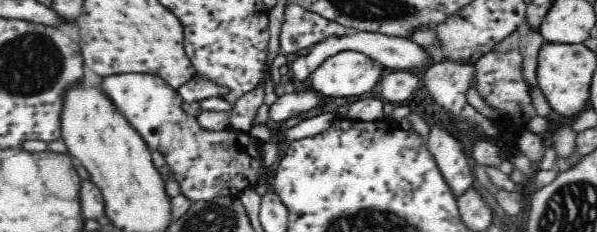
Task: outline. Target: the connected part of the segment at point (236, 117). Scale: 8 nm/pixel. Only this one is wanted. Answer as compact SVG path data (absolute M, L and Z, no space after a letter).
M265 64L263 67L263 76L261 82L250 90L247 94L243 93L235 102L233 108L229 111L231 119L231 128L245 131L251 130L256 124L257 112L259 107L265 104L265 87L268 78L271 78L271 65Z

